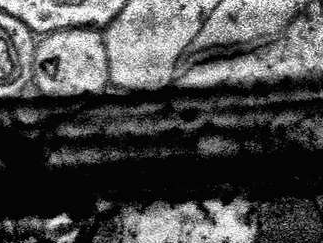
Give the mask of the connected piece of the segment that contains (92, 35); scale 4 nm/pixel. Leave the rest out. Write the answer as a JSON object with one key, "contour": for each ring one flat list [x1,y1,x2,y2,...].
{"contour":[[69,26,66,30,42,35,35,48,34,74,40,92,59,102,67,102,70,98,85,100,98,95,98,90,111,78,104,31,90,26]]}

